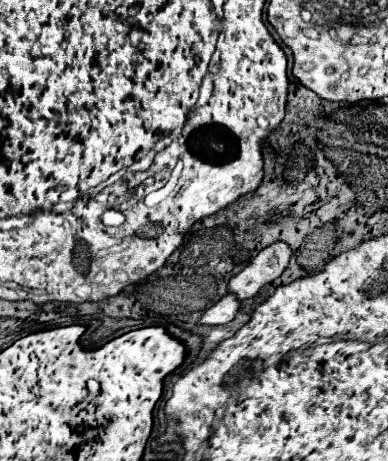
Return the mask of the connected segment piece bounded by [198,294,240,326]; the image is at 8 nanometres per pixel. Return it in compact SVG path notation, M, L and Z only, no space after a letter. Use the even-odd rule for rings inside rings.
M226 294L222 300L218 300L212 308L208 308L202 314L198 324L202 324L202 326L220 326L220 324L226 324L226 322L230 322L234 318L238 308L240 308L240 302L234 296Z

